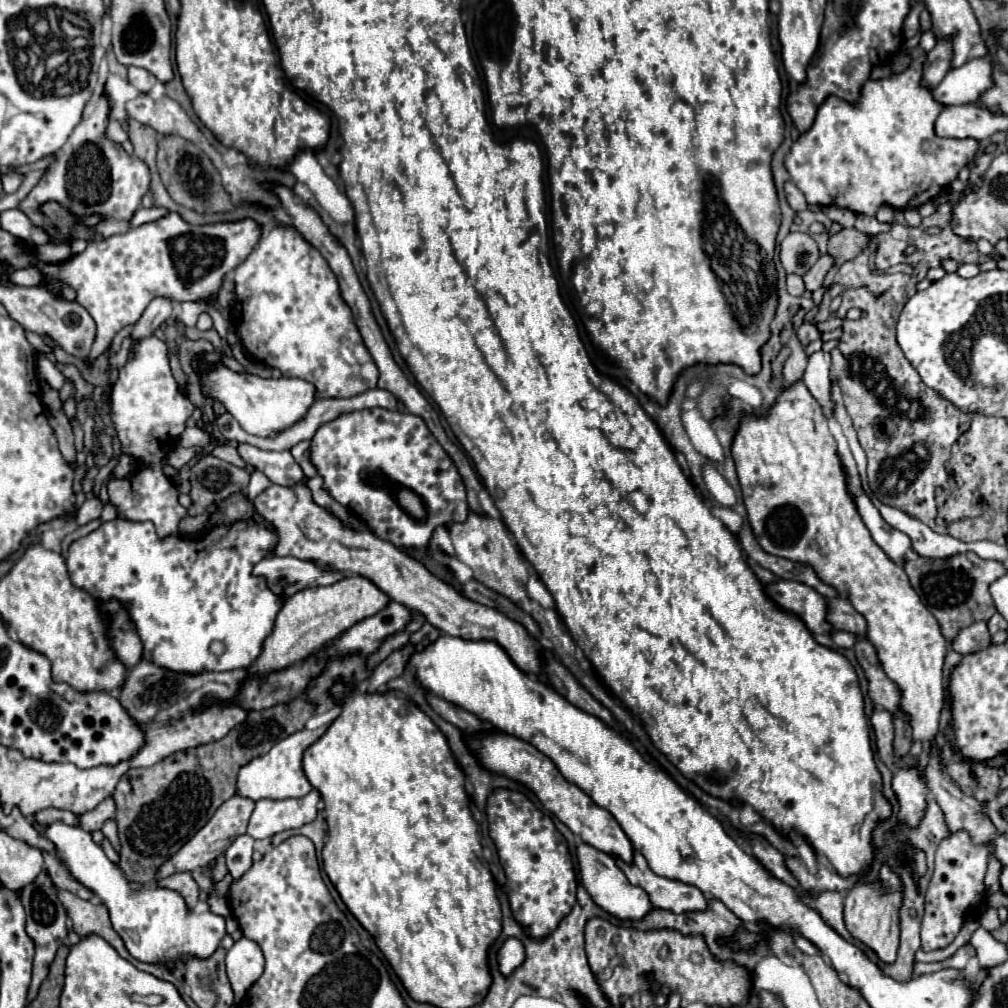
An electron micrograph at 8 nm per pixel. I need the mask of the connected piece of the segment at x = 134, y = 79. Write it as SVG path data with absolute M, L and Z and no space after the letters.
M137 66L129 68L129 84L133 84L139 92L149 92L155 86L155 82L157 78L151 72L137 68Z

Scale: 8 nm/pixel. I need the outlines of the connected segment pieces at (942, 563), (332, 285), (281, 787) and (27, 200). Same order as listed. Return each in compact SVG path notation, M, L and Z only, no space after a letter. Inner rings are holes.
M973 552L957 554L943 560L913 556L913 558L907 558L901 566L907 572L915 592L919 592L921 602L929 608L929 612L933 612L941 620L943 632L947 638L955 638L959 628L969 626L977 620L989 620L995 614L995 606L991 606L991 596L987 586L995 578L1007 572L1007 568L1003 568L1001 562L983 560ZM945 604L947 604L947 610L945 610Z
M295 228L269 230L257 248L235 268L235 322L243 348L253 360L279 368L285 376L303 378L319 388L319 398L347 398L377 388L377 366L363 346L361 334L343 302L335 274L325 258Z
M327 726L317 728L317 730L299 730L291 736L287 736L285 740L279 740L267 754L253 758L251 762L247 762L245 766L241 766L239 774L237 774L237 794L243 798L249 798L253 802L261 800L261 798L269 798L269 800L285 800L285 798L301 798L305 794L309 794L313 790L313 786L309 784L309 780L303 774L301 768L301 758L305 748L309 748L323 732Z
M99 92L89 102L87 116L71 132L63 148L59 148L53 154L55 158L45 168L45 174L41 176L41 180L33 186L33 190L17 206L21 212L27 214L31 224L45 230L51 240L59 236L59 228L53 226L47 220L47 216L41 212L41 206L47 202L57 202L65 206L75 218L101 216L101 222L95 226L87 226L83 222L73 224L67 238L63 240L65 244L71 244L73 240L93 242L95 234L101 234L103 238L109 238L113 234L125 234L131 228L133 214L141 208L143 196L149 192L151 174L149 174L147 164L127 154L121 144L109 140L105 134L107 124L109 124L109 98L105 92ZM83 134L87 134L89 140L85 140Z

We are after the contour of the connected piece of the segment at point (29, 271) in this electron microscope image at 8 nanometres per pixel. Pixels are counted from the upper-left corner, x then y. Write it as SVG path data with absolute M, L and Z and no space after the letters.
M36 265L12 271L8 274L8 278L11 283L25 287L38 287L43 282L43 278Z

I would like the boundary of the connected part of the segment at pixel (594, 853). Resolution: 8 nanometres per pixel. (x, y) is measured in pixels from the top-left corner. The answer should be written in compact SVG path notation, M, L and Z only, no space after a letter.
M579 842L577 858L579 858L579 864L581 864L583 888L589 892L593 902L601 910L605 910L607 914L611 914L617 920L641 920L651 910L655 910L655 906L649 900L649 894L639 886L631 886L631 882L627 882L627 876L623 874L623 870L617 866L617 862L609 854L603 854L597 848Z

